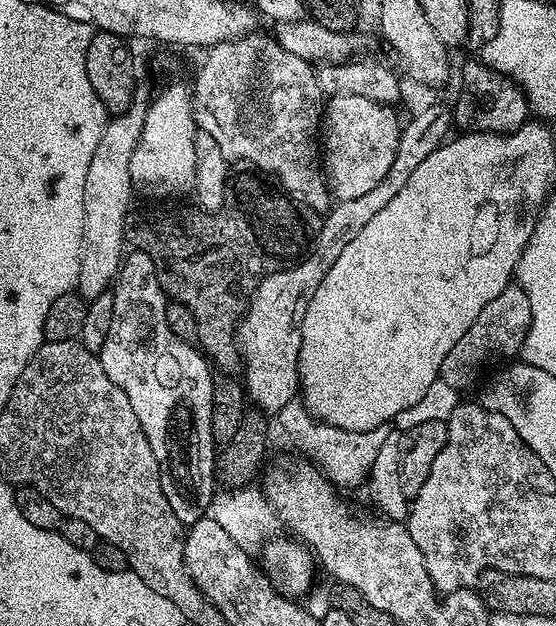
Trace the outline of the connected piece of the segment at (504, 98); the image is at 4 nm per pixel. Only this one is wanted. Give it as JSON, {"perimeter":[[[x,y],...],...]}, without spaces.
{"perimeter":[[[474,62],[474,64],[465,64],[461,68],[461,93],[457,96],[457,101],[452,101],[451,111],[454,121],[459,125],[470,124],[470,129],[479,132],[499,132],[508,134],[519,130],[530,119],[531,109],[527,98],[523,94],[523,90],[511,78],[507,78],[503,74],[499,74],[499,70],[495,70],[491,66]]]}

